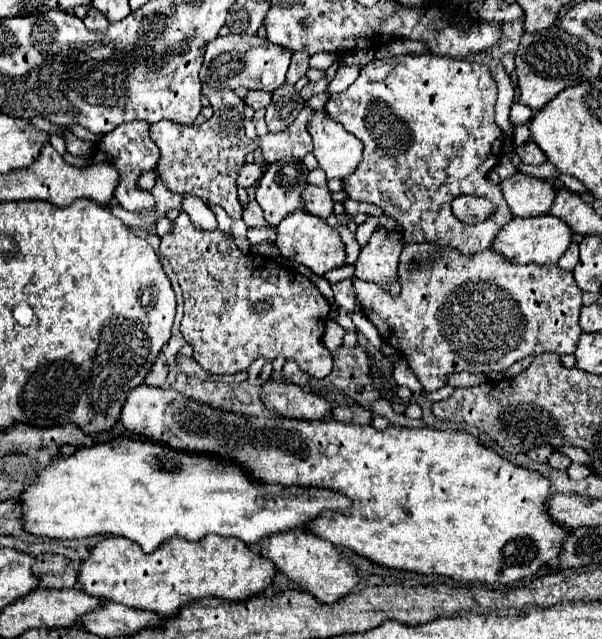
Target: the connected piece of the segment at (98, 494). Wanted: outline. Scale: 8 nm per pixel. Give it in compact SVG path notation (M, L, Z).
M111 437L89 447L81 447L71 457L51 461L37 475L35 483L19 495L19 505L23 511L23 531L29 535L49 539L77 539L101 533L119 535L137 541L145 553L153 553L153 549L169 537L197 541L209 533L235 537L245 545L253 545L265 535L301 529L305 521L313 519L321 511L345 511L349 509L349 499L327 489L253 483L245 471L231 463L223 463L221 459L177 453L131 437Z

